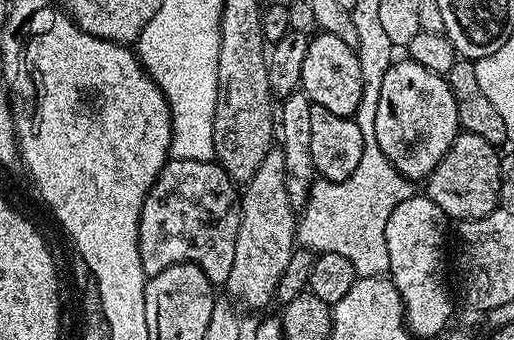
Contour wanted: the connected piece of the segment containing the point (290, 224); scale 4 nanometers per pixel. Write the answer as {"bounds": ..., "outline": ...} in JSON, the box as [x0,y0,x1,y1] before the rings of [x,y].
{"bounds":[224,148,296,310],"outline":[[[272,148],[266,154],[260,168],[256,168],[249,182],[245,183],[240,197],[242,219],[236,236],[236,260],[232,260],[232,276],[228,276],[224,290],[239,307],[258,310],[275,301],[277,285],[296,249],[296,208],[288,196],[281,148]]]}

